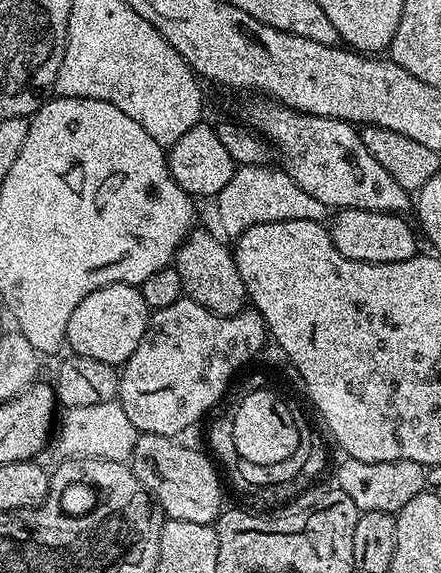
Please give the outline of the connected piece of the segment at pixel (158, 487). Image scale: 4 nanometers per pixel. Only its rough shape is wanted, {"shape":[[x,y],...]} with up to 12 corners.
{"shape":[[141,434],[128,464],[169,520],[214,525],[205,452]]}

